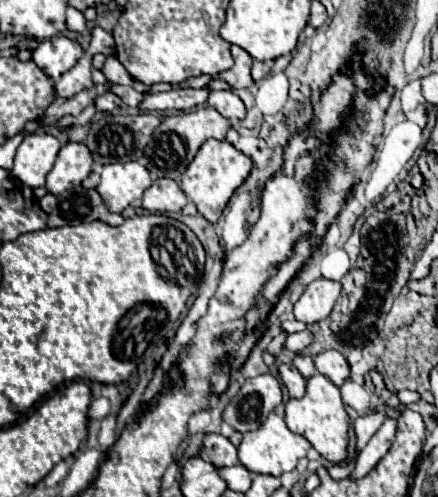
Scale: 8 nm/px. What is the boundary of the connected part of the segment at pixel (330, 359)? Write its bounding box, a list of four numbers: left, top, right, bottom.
[313,350,349,386]

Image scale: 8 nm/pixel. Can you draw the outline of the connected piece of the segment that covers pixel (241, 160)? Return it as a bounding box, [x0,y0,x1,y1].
[179,138,253,222]

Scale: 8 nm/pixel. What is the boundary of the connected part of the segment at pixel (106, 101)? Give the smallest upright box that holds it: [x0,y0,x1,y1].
[95,92,121,112]

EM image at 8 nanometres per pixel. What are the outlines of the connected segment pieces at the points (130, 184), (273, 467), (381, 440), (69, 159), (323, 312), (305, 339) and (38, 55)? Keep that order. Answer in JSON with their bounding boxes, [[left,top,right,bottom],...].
[[97,162,151,212],[239,412,311,476],[351,418,397,480],[47,142,93,194],[295,278,341,324],[285,330,313,354],[33,36,83,80]]

